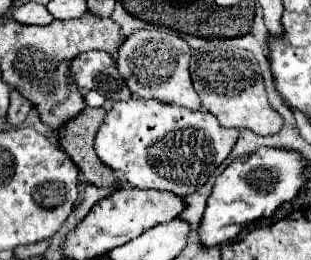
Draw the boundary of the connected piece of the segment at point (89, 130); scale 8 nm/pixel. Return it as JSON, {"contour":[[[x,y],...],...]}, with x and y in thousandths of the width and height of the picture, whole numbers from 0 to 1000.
{"contour":[[[273,415],[267,431],[254,431],[254,446],[215,462],[190,508],[196,562],[260,646],[280,700],[305,715],[357,715],[370,700],[357,646],[344,646],[299,577],[299,531],[331,454],[331,415]]]}

